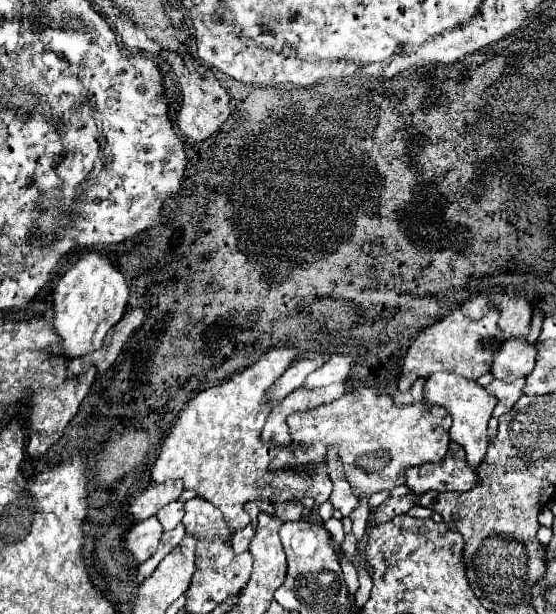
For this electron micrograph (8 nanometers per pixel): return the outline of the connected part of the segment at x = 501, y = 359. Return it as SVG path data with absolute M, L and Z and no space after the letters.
M507 339L503 341L503 349L495 353L493 361L493 377L503 381L513 381L517 377L525 377L531 373L537 357L537 343L529 343L527 339Z

